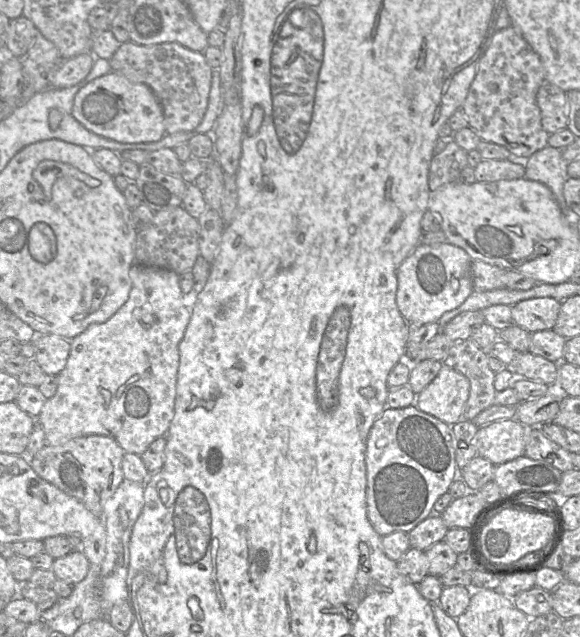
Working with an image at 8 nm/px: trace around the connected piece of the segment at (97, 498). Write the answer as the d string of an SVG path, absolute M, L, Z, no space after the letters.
M91 434L70 439L59 445L45 445L29 456L32 469L44 480L81 502L100 516L106 501L125 479L122 458L125 451L109 436Z

